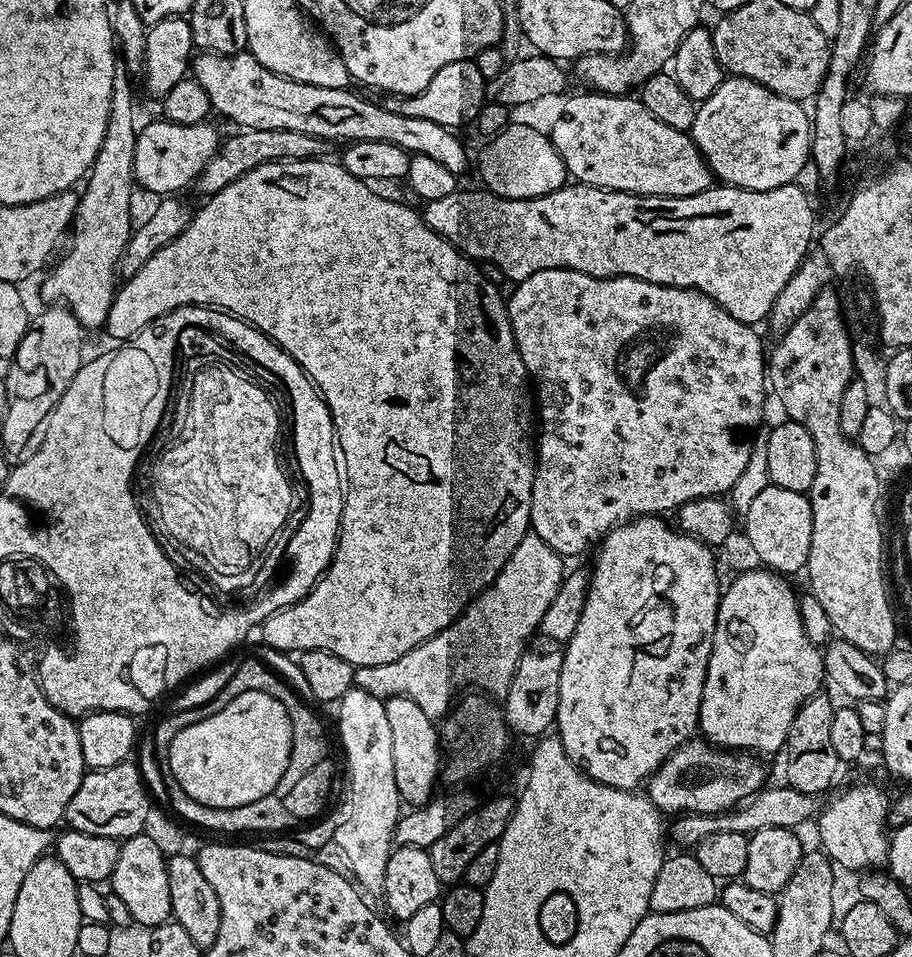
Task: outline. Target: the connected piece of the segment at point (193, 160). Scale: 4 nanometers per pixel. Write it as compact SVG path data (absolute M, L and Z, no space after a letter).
M157 118L152 120L148 125L141 127L136 133L136 145L134 146L134 174L136 180L148 192L157 192L157 197L163 198L169 194L183 193L183 188L191 185L202 170L202 166L206 166L206 162L210 162L210 158L220 147L222 136L216 133L216 128L212 122L203 124L179 124L173 120L165 120Z

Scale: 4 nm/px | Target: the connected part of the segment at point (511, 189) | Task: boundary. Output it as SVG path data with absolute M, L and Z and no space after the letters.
M512 122L487 144L488 148L480 152L480 176L484 179L483 187L495 196L508 196L512 200L538 198L564 187L569 179L566 166L547 131L539 132L528 124Z

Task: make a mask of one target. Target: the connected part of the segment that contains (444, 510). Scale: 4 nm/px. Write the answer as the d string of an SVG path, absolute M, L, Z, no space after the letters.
M313 158L311 160L275 160L269 164L258 166L254 170L250 170L246 174L242 174L242 178L238 178L234 182L230 182L230 186L226 186L220 191L219 196L210 196L203 201L201 208L195 209L194 215L190 223L186 226L186 230L182 230L182 234L178 234L178 238L174 238L174 242L170 242L166 246L162 246L162 250L158 250L150 258L150 262L146 262L146 266L142 266L142 270L138 270L138 274L134 274L130 279L123 281L117 287L116 296L112 299L110 306L110 314L106 318L104 328L106 332L116 339L116 342L127 342L140 333L150 322L154 322L158 317L165 316L170 310L180 307L182 304L198 305L210 304L213 309L220 310L225 308L228 312L240 316L244 312L244 320L248 324L253 324L259 335L267 336L269 340L275 342L279 348L286 350L286 354L290 354L290 358L294 358L294 362L298 362L298 366L302 366L302 370L308 377L312 379L317 390L323 396L326 406L332 415L332 425L336 431L335 443L338 445L339 455L342 457L342 472L346 477L346 491L344 494L344 505L342 506L342 518L340 526L340 537L337 539L336 554L329 564L329 568L324 571L324 576L318 582L318 586L314 586L314 590L310 590L308 599L298 602L294 606L290 606L286 610L278 610L274 614L270 614L270 618L266 618L264 623L258 629L258 635L265 640L272 648L277 648L280 652L291 654L301 652L302 650L314 650L315 648L323 648L330 654L338 654L338 658L346 658L356 668L373 668L374 666L382 666L386 662L394 662L394 658L402 658L404 652L414 650L414 646L418 646L425 641L426 638L434 638L434 634L438 634L442 630L446 630L446 626L450 626L450 622L454 622L464 612L464 607L485 588L492 579L500 573L500 567L508 560L510 554L514 552L518 546L518 542L522 542L522 538L530 530L530 498L532 497L532 483L534 482L534 474L536 473L536 450L534 447L534 396L530 390L530 377L526 366L522 362L522 358L516 349L516 339L512 333L512 327L508 321L508 309L506 302L498 296L496 286L483 277L480 273L481 265L476 262L470 262L469 257L463 252L459 252L446 238L442 238L434 230L430 230L430 226L426 226L423 215L419 211L416 212L408 204L399 204L396 200L391 200L388 196L379 196L375 192L371 183L354 178L354 174L350 174L350 170L346 170L343 163L332 161L332 158Z

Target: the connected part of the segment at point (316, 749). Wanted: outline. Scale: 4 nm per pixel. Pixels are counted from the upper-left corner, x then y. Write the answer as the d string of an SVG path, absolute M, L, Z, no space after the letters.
M260 660L242 661L233 670L232 677L217 690L217 701L227 702L238 698L240 692L249 692L250 690L258 690L259 692L265 692L274 698L278 698L278 702L282 702L282 706L290 718L290 726L292 727L292 758L282 774L280 783L283 790L291 790L312 767L318 766L318 762L329 759L328 732L324 729L323 722L316 717L316 712L312 709L313 705L307 700L300 699L281 677L279 680Z

